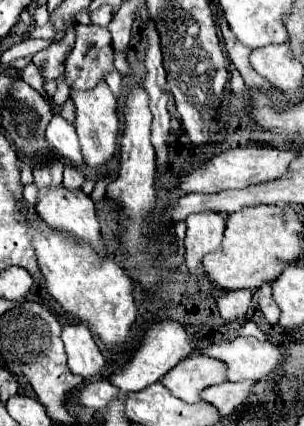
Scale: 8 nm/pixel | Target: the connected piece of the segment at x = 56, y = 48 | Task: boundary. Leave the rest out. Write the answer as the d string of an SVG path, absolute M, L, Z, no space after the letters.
M74 28L66 30L66 36L58 42L52 42L48 48L40 50L38 54L34 54L34 64L44 72L42 76L46 80L56 80L62 70L64 70L64 62L68 58L68 52L74 46Z

